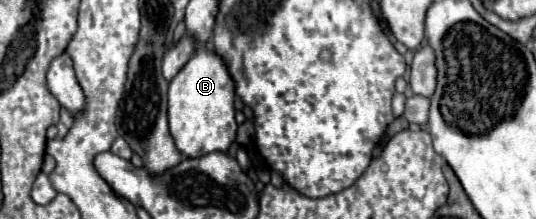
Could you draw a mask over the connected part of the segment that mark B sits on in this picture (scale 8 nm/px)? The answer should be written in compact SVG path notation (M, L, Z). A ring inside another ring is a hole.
M198 47L194 57L170 81L168 121L176 147L186 157L202 157L210 151L226 151L236 139L234 79L224 59L210 47Z

